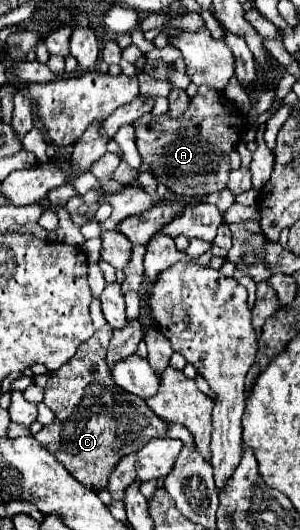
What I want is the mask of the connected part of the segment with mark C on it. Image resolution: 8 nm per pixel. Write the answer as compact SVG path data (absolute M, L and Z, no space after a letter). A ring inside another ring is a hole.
M104 325L92 335L92 339L88 339L88 343L82 343L78 347L76 355L68 363L64 363L60 371L52 371L48 375L48 381L44 385L44 403L56 417L50 425L44 425L34 435L36 441L42 443L44 449L52 453L72 473L74 479L78 479L82 485L90 489L106 487L110 471L124 455L132 451L140 451L154 437L164 437L170 427L168 423L164 423L164 419L156 419L156 413L150 411L150 407L138 395L128 395L128 391L124 391L114 383L108 371L108 363L104 363L110 337L112 337L112 327Z

